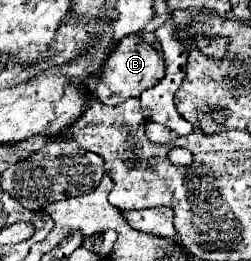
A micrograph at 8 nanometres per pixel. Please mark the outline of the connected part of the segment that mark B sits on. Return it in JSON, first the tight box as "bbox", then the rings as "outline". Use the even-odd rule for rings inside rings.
{"bbox":[89,35,165,107],"outline":[[[131,35],[125,37],[107,57],[103,65],[103,75],[89,79],[89,89],[93,91],[95,99],[115,107],[129,97],[139,97],[145,89],[157,85],[163,77],[165,77],[165,57],[161,55],[161,51],[153,47],[153,43],[145,41],[141,35]]]}

